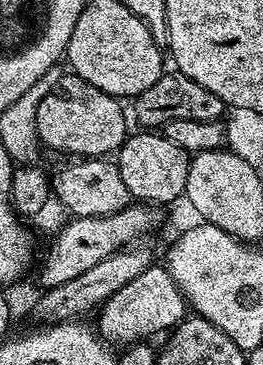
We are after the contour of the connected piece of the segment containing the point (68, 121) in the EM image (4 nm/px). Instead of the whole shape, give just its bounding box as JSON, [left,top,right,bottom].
[33,72,129,160]

